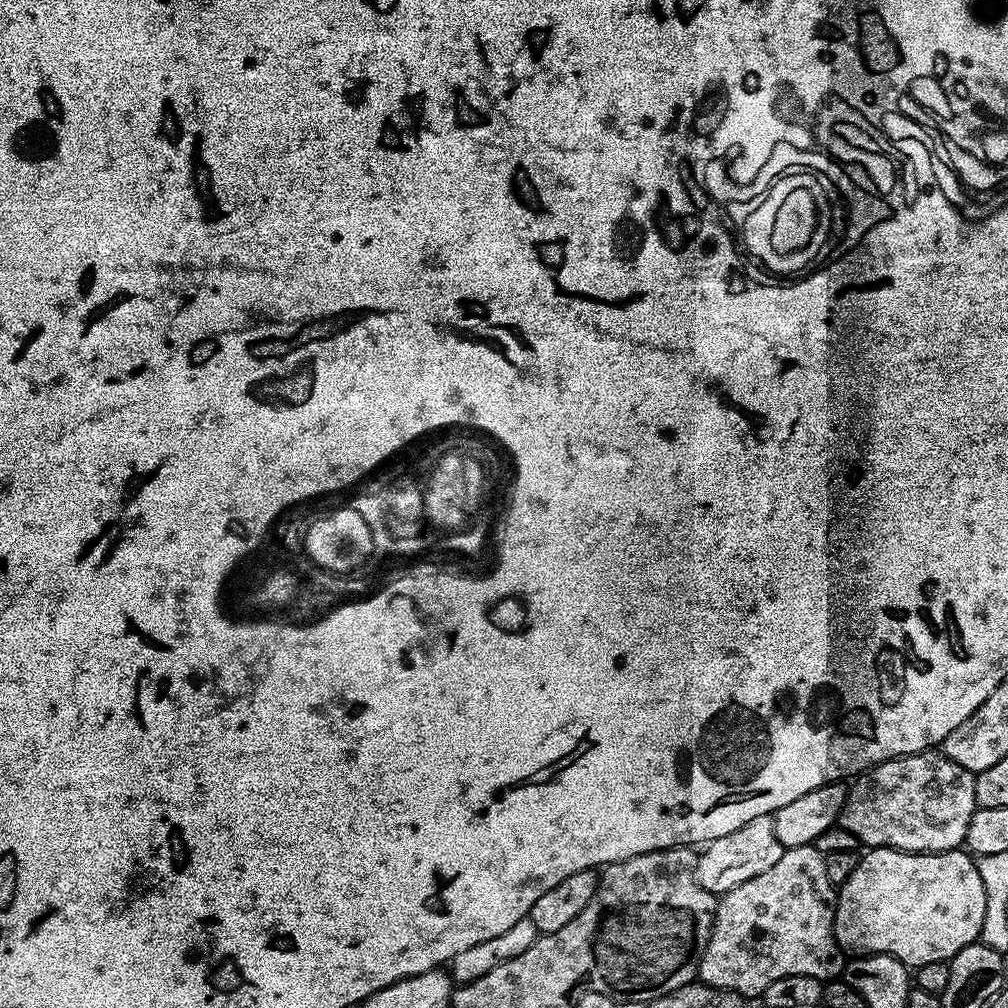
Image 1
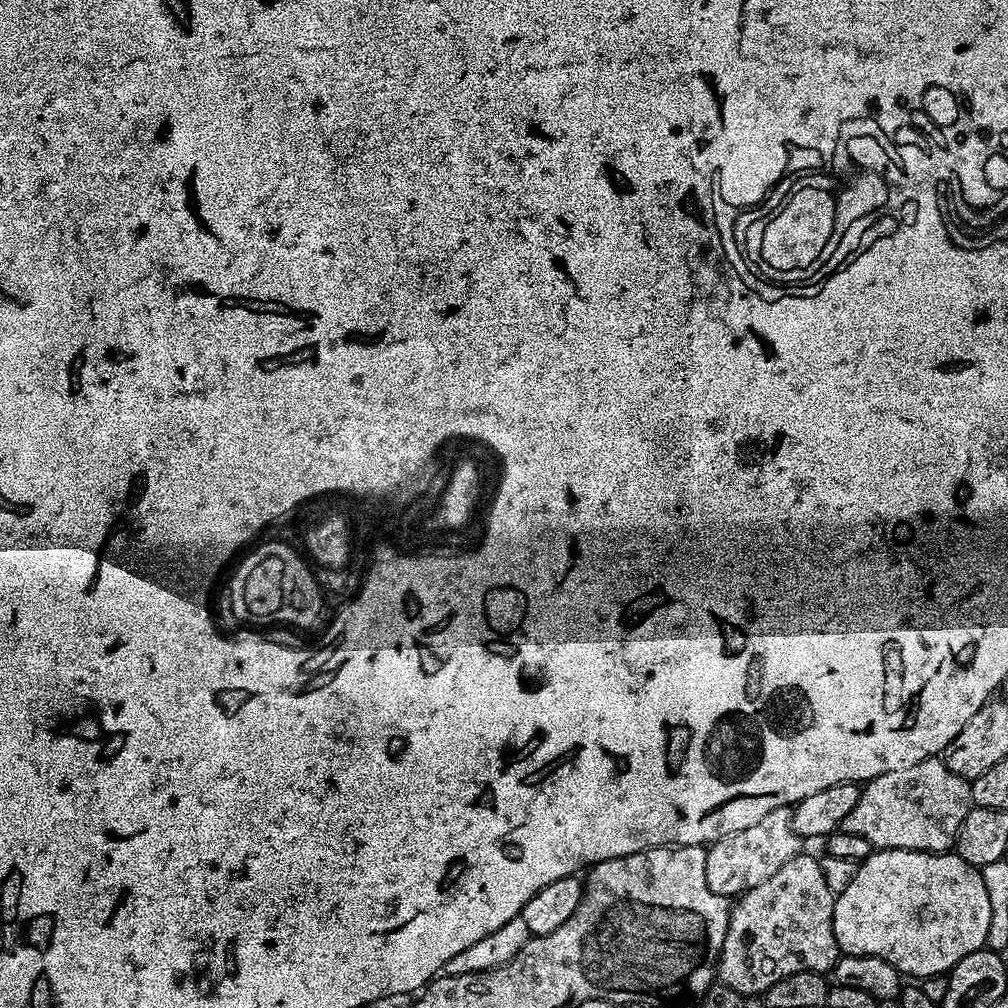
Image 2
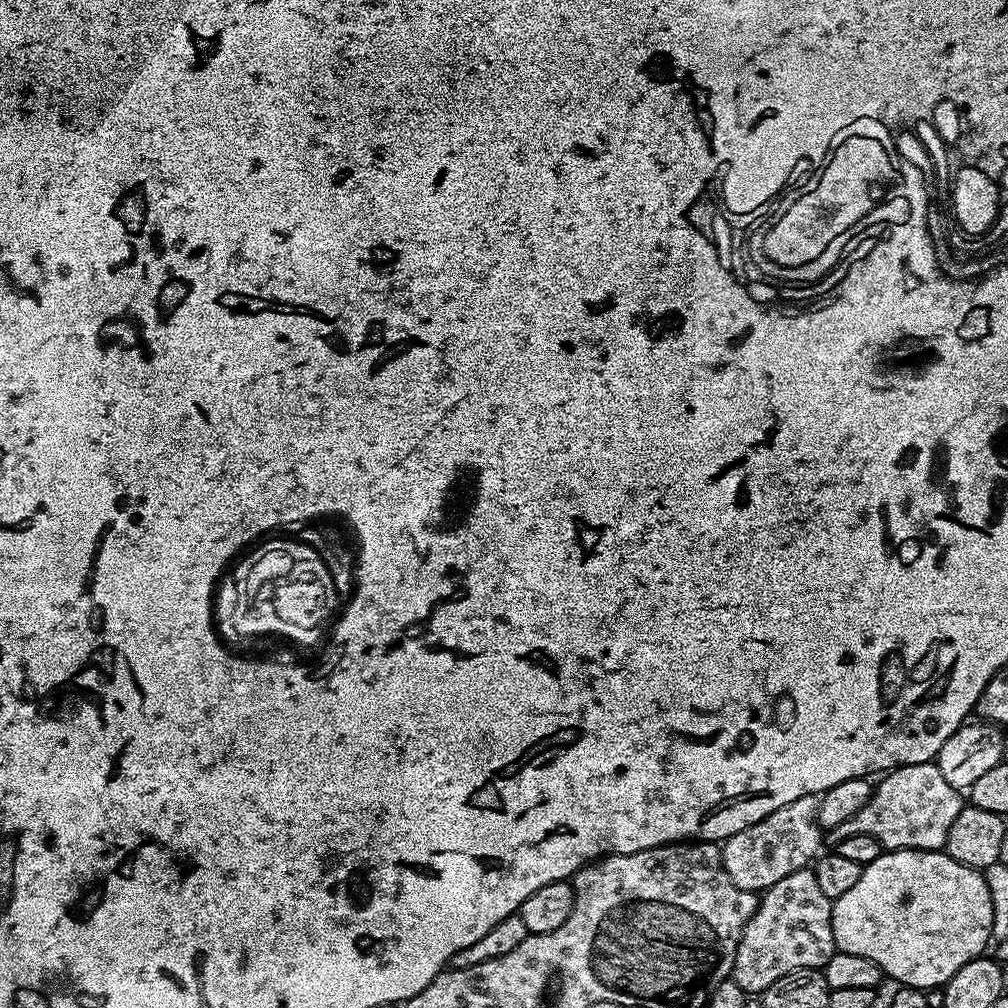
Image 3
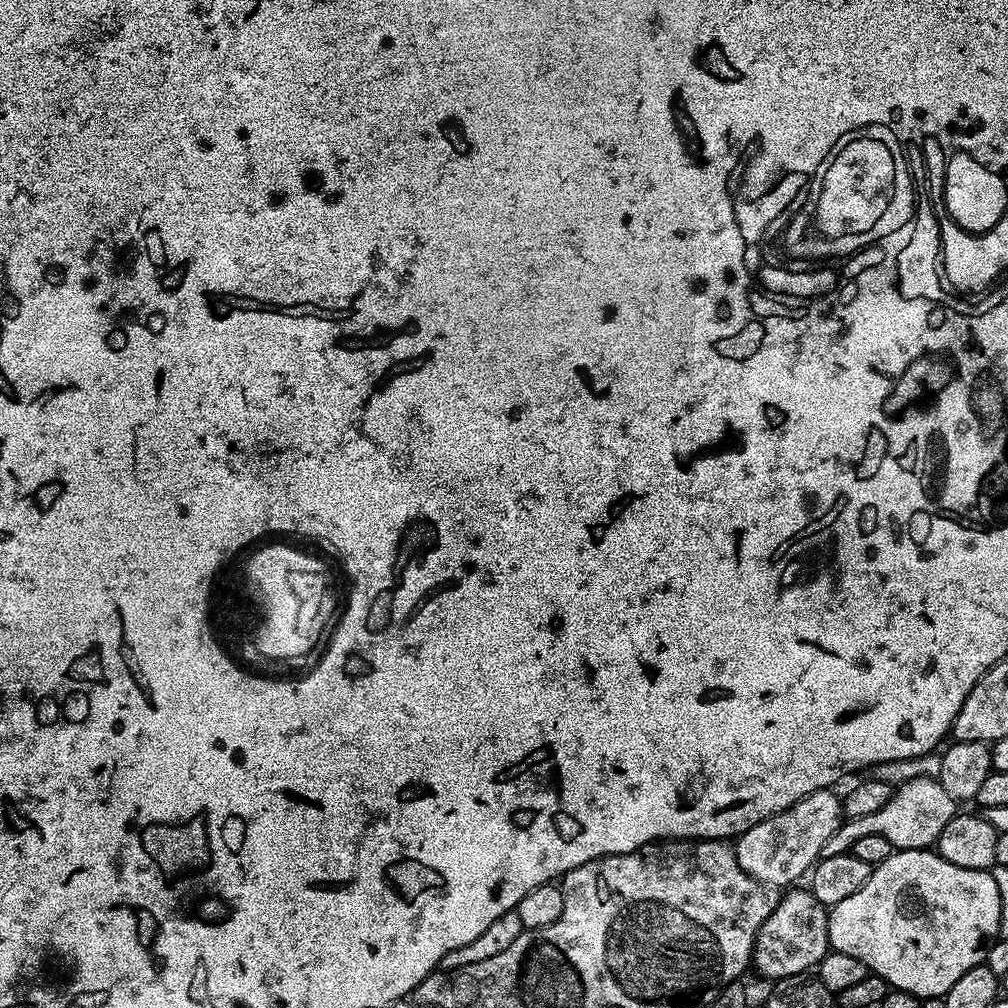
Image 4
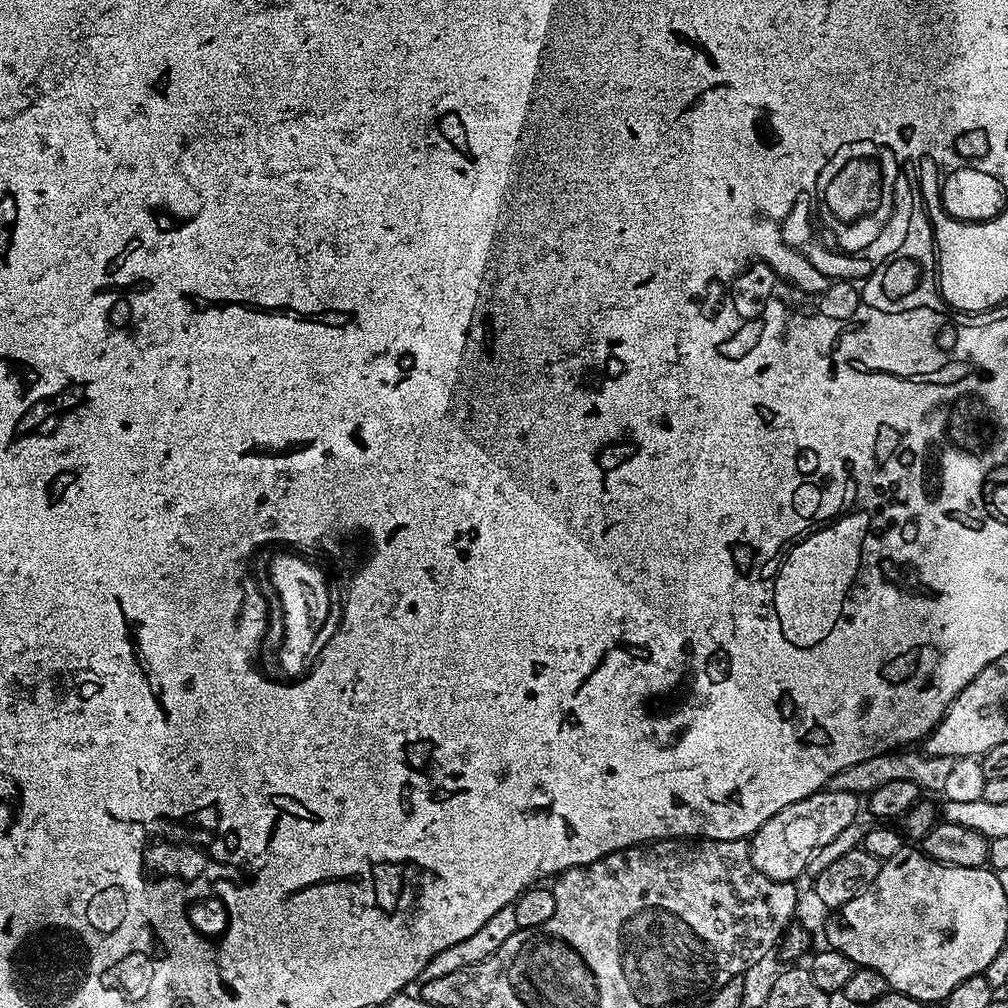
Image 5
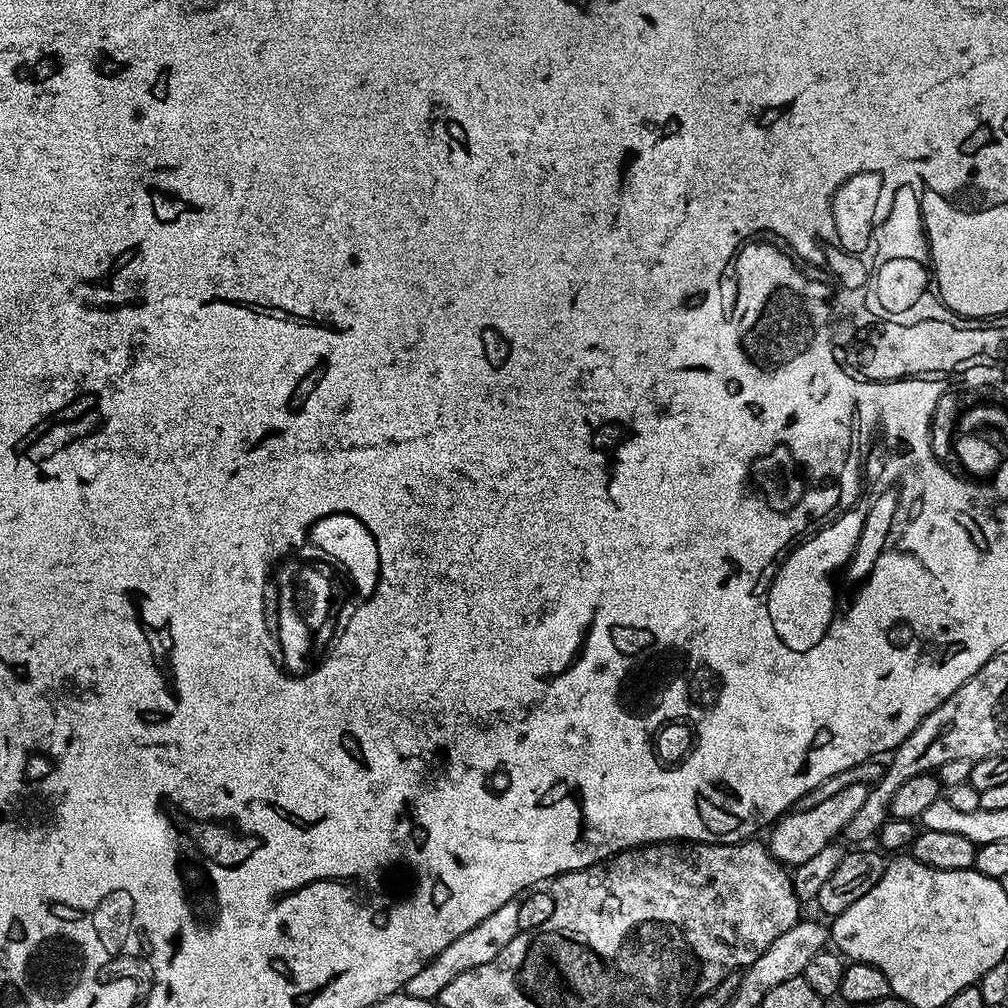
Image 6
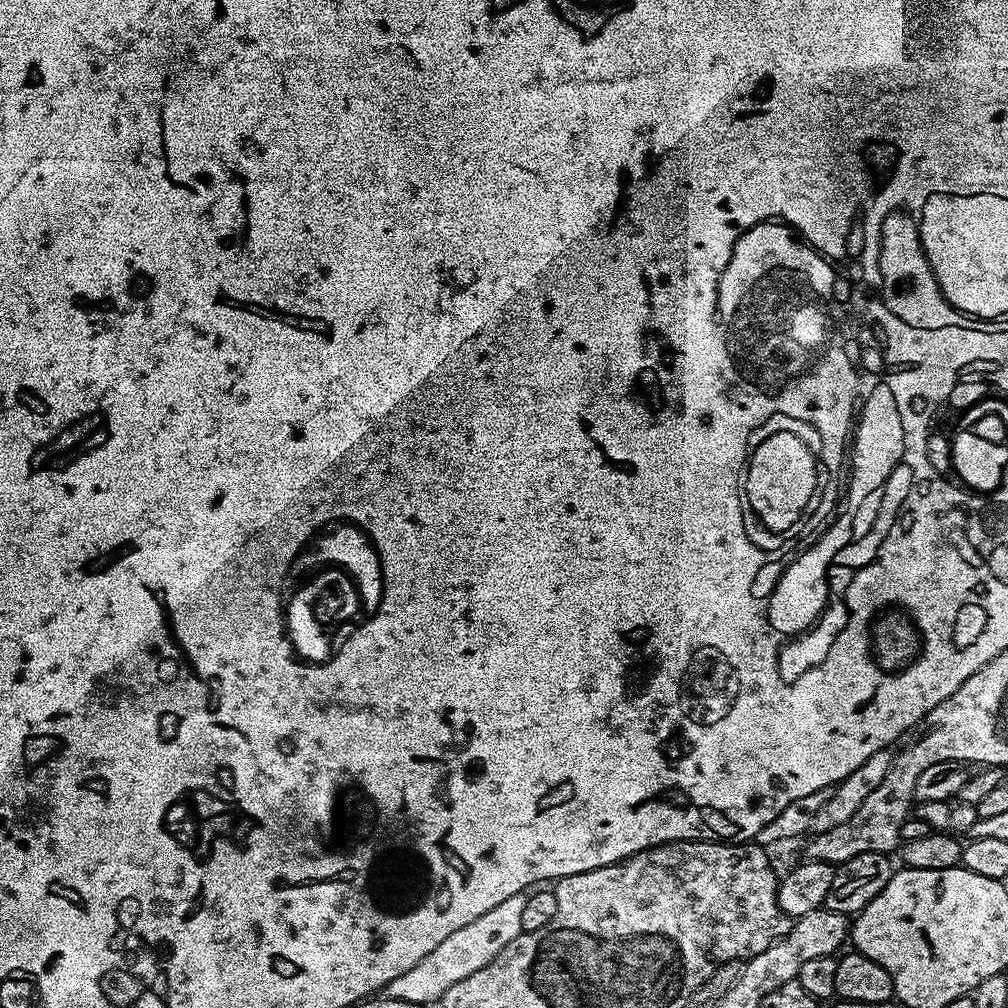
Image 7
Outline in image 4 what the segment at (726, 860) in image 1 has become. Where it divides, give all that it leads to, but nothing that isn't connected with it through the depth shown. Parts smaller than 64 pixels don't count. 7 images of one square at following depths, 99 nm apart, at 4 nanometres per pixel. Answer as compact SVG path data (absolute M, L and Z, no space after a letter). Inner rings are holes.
M819 788L817 792L805 794L786 810L750 826L742 835L735 837L734 847L738 866L754 878L774 888L783 889L797 883L800 875L807 873L821 859L820 851L826 846L830 834L842 823L842 800L835 796L832 788Z

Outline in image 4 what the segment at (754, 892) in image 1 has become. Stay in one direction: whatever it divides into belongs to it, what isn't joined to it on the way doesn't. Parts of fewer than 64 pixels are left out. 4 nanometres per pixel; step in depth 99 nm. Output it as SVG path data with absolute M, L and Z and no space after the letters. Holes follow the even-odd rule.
M796 886L785 891L774 914L770 914L762 930L758 930L751 967L757 968L762 975L769 976L769 981L772 982L787 976L811 973L830 950L828 914L829 909L822 902L818 902L818 898L814 898L811 890L804 889L803 892L800 886Z

